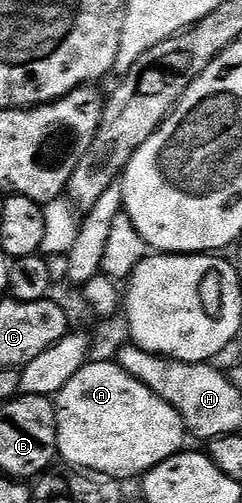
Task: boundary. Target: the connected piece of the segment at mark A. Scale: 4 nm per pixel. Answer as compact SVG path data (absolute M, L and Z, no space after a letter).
M89 361L84 367L78 369L69 381L66 382L65 387L54 396L56 405L56 450L59 458L65 459L69 463L69 468L79 469L84 473L95 473L100 477L107 477L117 481L125 481L124 479L132 479L135 477L142 477L151 467L157 467L162 461L166 461L171 455L180 454L182 448L185 446L184 435L186 436L186 428L182 417L171 407L166 401L162 401L162 397L158 397L146 385L142 385L142 381L138 381L134 377L130 377L130 373L126 373L120 368L119 362L112 361L112 363L95 363Z

